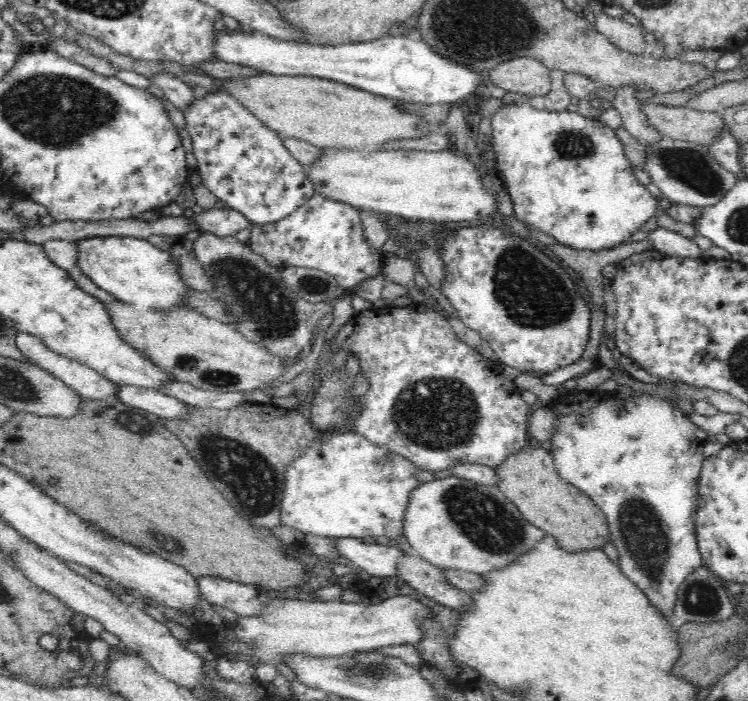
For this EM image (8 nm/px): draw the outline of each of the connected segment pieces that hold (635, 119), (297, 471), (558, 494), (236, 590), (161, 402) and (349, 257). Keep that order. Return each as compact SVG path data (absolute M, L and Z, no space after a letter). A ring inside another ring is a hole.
M630 84L619 86L613 99L613 107L620 113L623 128L634 138L646 145L659 141L664 135L650 124L641 111L641 104L636 98L638 87Z
M351 429L333 433L318 440L316 446L311 444L310 448L289 462L280 505L281 524L304 534L335 538L402 536L403 520L410 502L410 494L420 487L425 479L425 472L418 471L416 464L405 456L396 454L386 447L372 444Z
M525 446L493 469L497 471L497 487L506 498L518 506L530 524L552 535L560 548L568 552L580 552L602 549L606 542L612 542L607 516L588 495L558 475L551 451Z
M218 576L195 577L200 592L211 604L228 606L238 615L261 615L264 604L258 601L260 591L254 585L245 585Z
M117 385L117 400L128 406L146 409L153 419L183 419L189 415L188 404L162 394L158 389Z
M314 193L306 204L300 206L298 211L291 213L287 218L278 220L276 223L254 225L251 230L252 234L248 245L272 266L279 268L289 266L316 268L333 276L342 290L353 288L365 280L380 275L386 260L383 250L370 247L368 239L364 237L359 208L328 199L317 193Z

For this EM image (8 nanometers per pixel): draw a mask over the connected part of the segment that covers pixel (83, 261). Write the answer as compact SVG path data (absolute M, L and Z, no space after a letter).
M94 236L75 240L75 243L78 268L100 289L110 293L116 300L132 304L137 309L144 311L150 309L165 311L184 305L189 288L178 274L177 264L169 252L156 248L146 239L133 237Z

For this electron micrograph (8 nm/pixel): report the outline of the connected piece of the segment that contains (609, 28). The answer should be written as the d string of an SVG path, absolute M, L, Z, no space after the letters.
M601 13L588 16L598 32L601 32L614 46L632 54L645 54L649 51L644 42L644 34L640 28L625 21Z

